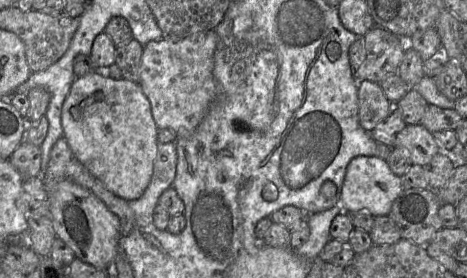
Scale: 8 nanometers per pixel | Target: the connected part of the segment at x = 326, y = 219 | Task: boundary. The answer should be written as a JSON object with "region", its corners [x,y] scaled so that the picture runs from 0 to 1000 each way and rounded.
{"region":[[[724,734],[702,755],[657,773],[664,849],[647,885],[632,892],[642,921],[653,921],[653,932],[668,942],[683,917],[709,860],[707,817],[715,781],[732,759],[732,741]]]}

